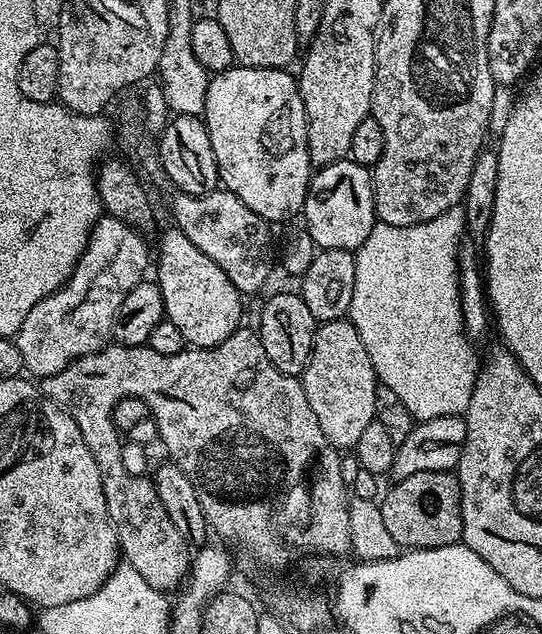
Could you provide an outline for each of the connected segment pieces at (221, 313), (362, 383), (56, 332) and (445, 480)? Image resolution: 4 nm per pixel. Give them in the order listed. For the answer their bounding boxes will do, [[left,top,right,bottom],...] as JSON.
[[154,226,244,348],[302,320,378,450],[14,214,148,378],[379,471,464,549]]

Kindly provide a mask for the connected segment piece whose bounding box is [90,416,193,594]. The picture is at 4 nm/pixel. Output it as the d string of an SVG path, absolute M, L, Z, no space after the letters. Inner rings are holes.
M100 416L100 448L90 448L94 462L102 474L102 490L106 494L106 510L116 527L123 559L133 567L142 578L163 594L179 589L185 583L192 567L193 553L188 541L178 534L170 514L162 507L155 483L148 476L135 476L122 466L121 433L117 432L112 416Z

